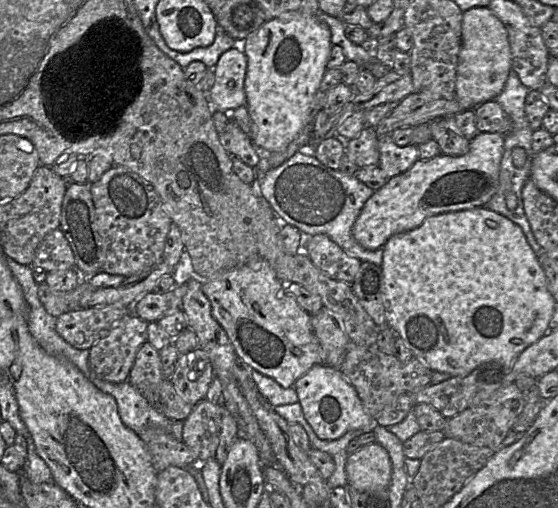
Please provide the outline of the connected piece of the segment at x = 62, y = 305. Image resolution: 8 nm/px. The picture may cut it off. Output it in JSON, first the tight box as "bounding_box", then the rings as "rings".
{"bounding_box":[38,278,97,317],"rings":[[[87,278],[67,292],[54,291],[45,282],[38,284],[38,298],[45,310],[54,317],[68,312],[86,309],[92,294],[97,290]]]}

